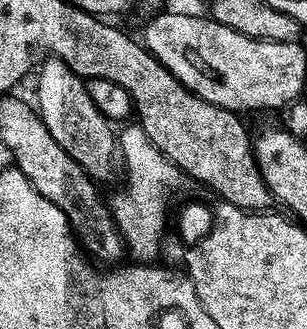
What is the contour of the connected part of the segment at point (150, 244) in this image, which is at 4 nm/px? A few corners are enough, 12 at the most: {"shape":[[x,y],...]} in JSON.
{"shape":[[139,124],[119,134],[125,194],[111,198],[126,251],[161,250],[179,171]]}

